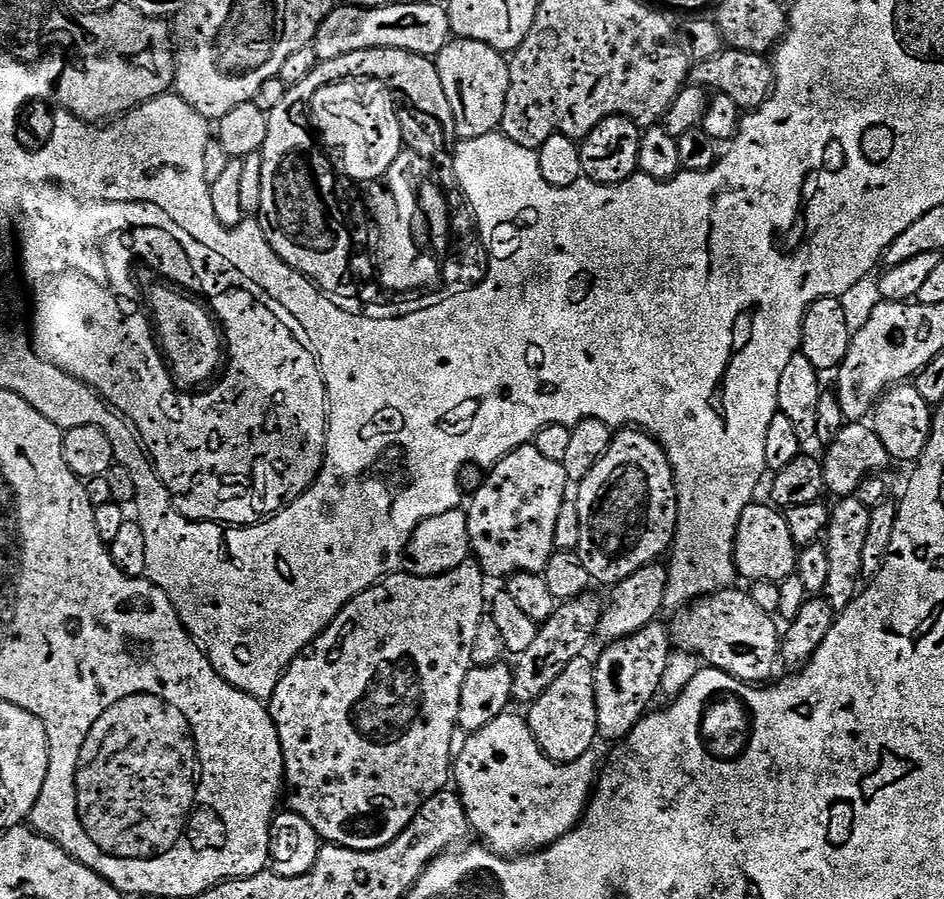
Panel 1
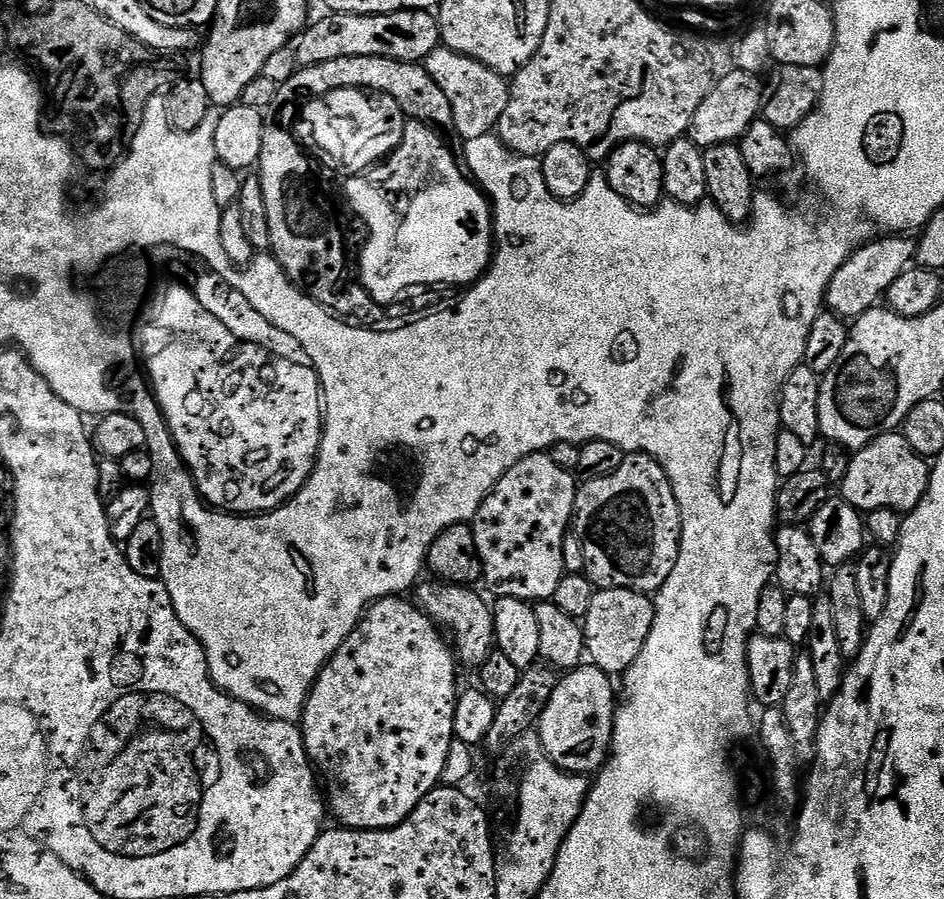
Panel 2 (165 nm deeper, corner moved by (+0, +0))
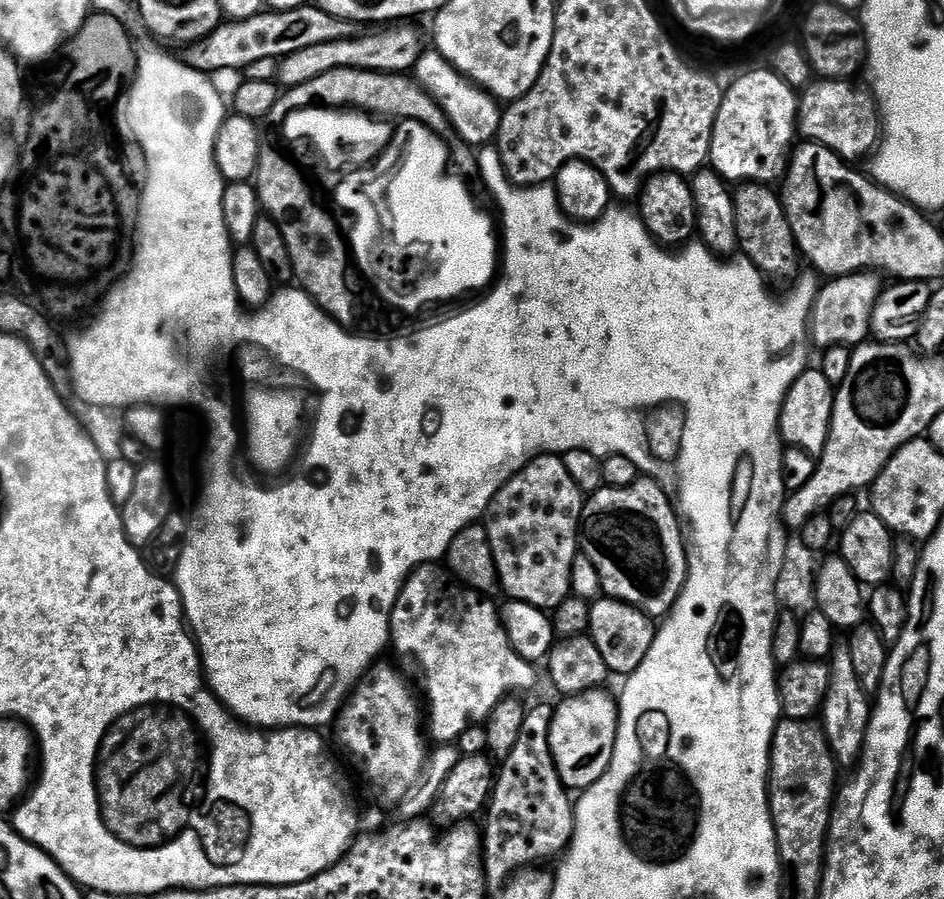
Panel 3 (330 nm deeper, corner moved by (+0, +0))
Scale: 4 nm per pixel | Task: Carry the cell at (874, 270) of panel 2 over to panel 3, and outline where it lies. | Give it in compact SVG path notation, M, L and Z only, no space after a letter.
M855 272L853 276L829 279L824 289L815 293L810 317L810 340L820 350L840 345L855 346L869 339L872 310L882 291L881 277L871 272Z

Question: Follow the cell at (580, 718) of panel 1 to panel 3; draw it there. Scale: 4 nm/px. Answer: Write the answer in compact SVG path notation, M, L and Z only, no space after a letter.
M604 690L567 697L555 707L550 728L550 746L556 769L563 775L571 791L581 790L585 784L599 777L609 759L613 757L619 724L619 705Z

